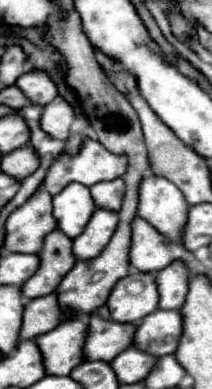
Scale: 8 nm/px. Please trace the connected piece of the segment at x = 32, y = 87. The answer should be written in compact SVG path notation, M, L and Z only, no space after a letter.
M26 72L16 80L16 86L34 106L46 106L56 98L56 86L44 72Z

